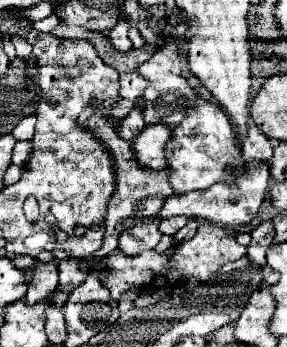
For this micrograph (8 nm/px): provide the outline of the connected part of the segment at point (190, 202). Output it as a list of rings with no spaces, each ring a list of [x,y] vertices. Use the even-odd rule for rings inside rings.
[[[251,160],[251,162],[247,162],[247,174],[243,178],[239,178],[235,186],[213,184],[207,190],[173,194],[165,200],[163,208],[159,210],[159,216],[155,216],[153,220],[163,220],[169,216],[191,216],[191,218],[203,218],[213,224],[221,224],[221,226],[229,226],[229,228],[247,224],[255,218],[261,202],[265,200],[265,194],[269,188],[269,178],[271,178],[269,164],[263,160]]]

